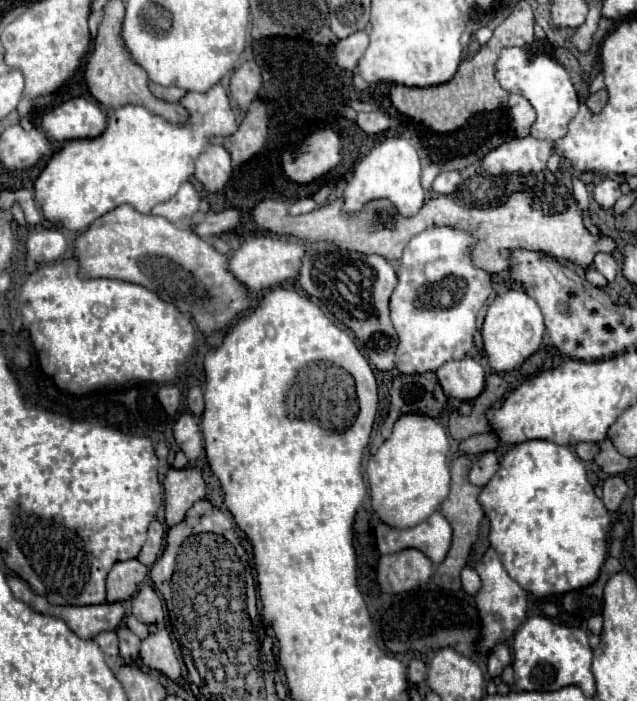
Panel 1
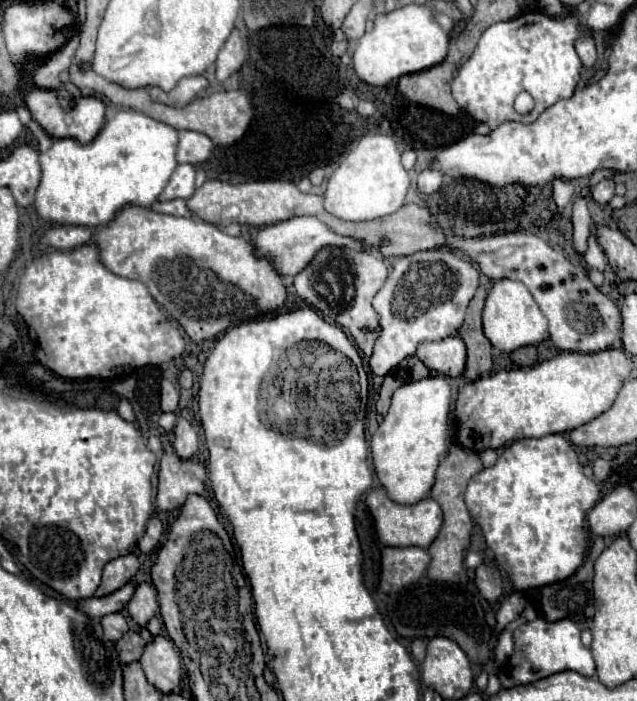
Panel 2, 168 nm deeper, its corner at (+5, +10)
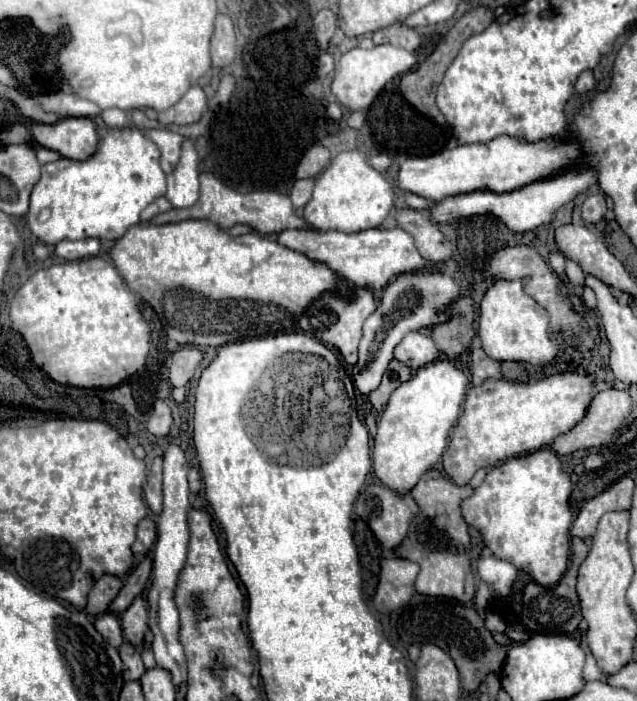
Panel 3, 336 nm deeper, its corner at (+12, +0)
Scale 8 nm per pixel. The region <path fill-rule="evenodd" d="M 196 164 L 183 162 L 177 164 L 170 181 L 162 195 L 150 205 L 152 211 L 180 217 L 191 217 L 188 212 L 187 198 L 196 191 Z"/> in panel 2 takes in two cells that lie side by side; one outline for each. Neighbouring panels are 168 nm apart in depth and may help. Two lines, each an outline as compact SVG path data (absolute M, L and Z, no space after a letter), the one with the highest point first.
M183 162L177 164L170 181L158 200L183 199L187 200L196 191L196 164Z
M183 199L155 200L155 202L150 205L150 208L152 211L167 215L180 217L192 216L192 213L188 212L186 200Z

